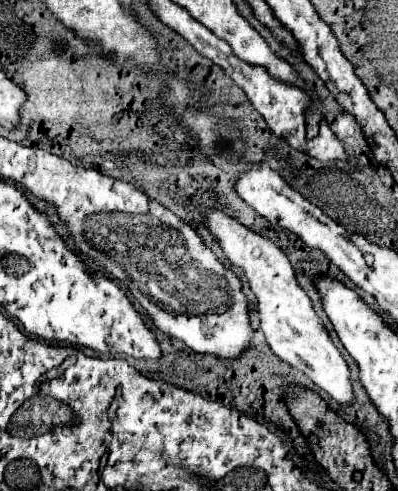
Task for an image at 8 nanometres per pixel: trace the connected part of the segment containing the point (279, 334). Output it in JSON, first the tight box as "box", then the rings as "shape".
{"box":[202,208,352,404],"shape":[[[208,208],[204,210],[202,224],[206,230],[214,236],[214,240],[220,244],[222,252],[226,254],[228,262],[234,264],[244,272],[248,278],[250,290],[258,298],[258,314],[260,314],[260,330],[266,336],[266,342],[270,350],[294,366],[296,370],[304,372],[318,388],[328,392],[334,400],[340,404],[352,402],[352,382],[348,366],[338,352],[338,348],[332,344],[328,330],[324,328],[322,320],[312,308],[312,300],[304,292],[304,288],[298,284],[292,264],[288,256],[270,240],[256,234],[254,230],[240,224],[236,218],[226,214],[220,208]]]}

